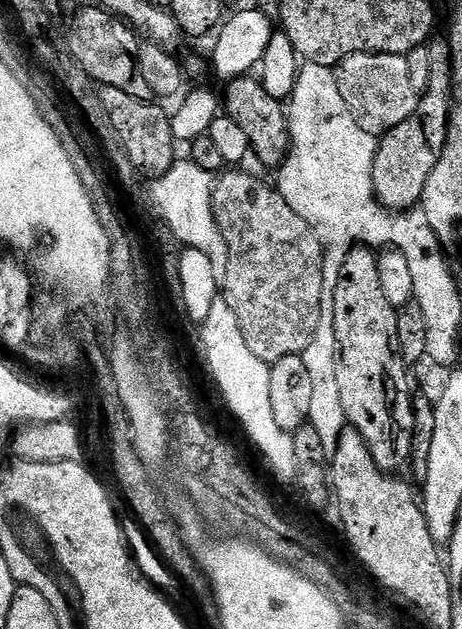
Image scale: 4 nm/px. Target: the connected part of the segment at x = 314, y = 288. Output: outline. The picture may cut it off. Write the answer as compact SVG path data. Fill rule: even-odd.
M234 168L230 170L231 174L223 173L213 183L210 198L215 222L228 248L228 270L220 285L220 294L226 299L228 308L232 308L232 316L236 316L240 332L244 332L252 356L260 356L260 360L273 364L276 360L284 360L284 356L303 354L308 344L319 337L322 296L328 290L324 284L322 245L320 240L316 240L312 228L308 228L292 208L288 208L273 185L265 186L260 179L240 171Z

